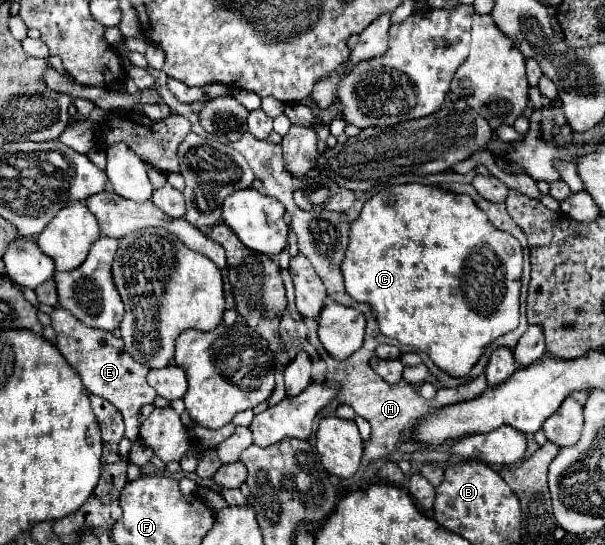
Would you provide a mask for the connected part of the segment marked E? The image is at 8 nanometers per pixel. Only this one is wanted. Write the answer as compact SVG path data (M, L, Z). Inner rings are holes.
M55 309L51 313L51 319L53 319L51 325L57 333L57 349L61 351L61 355L79 373L87 391L107 399L109 403L113 403L121 411L123 423L125 423L125 435L131 441L137 441L139 439L137 413L143 405L153 403L155 397L157 397L157 393L145 381L145 377L149 373L147 365L135 361L125 351L125 345L123 345L121 339L113 337L111 333L107 333L103 329L91 329L91 327L83 325L67 309Z

